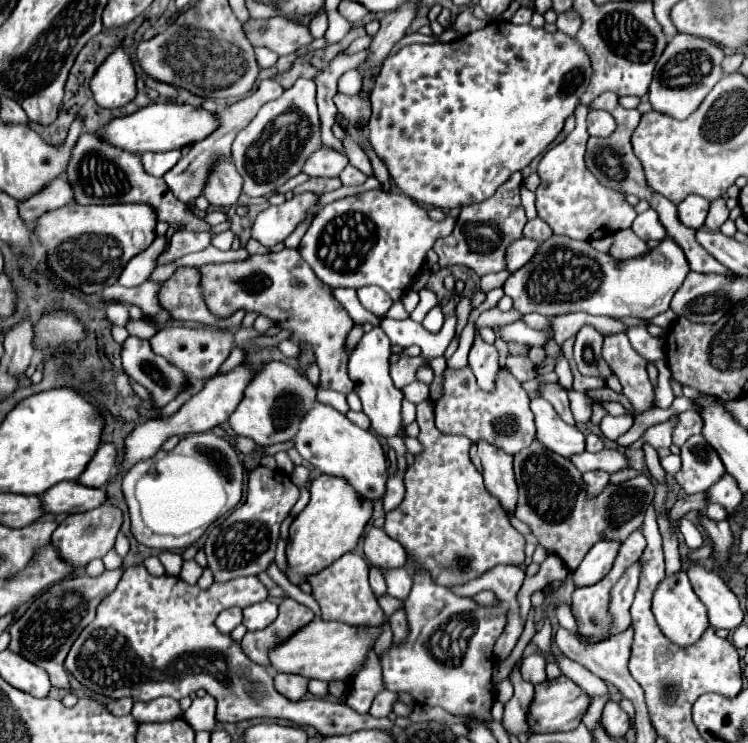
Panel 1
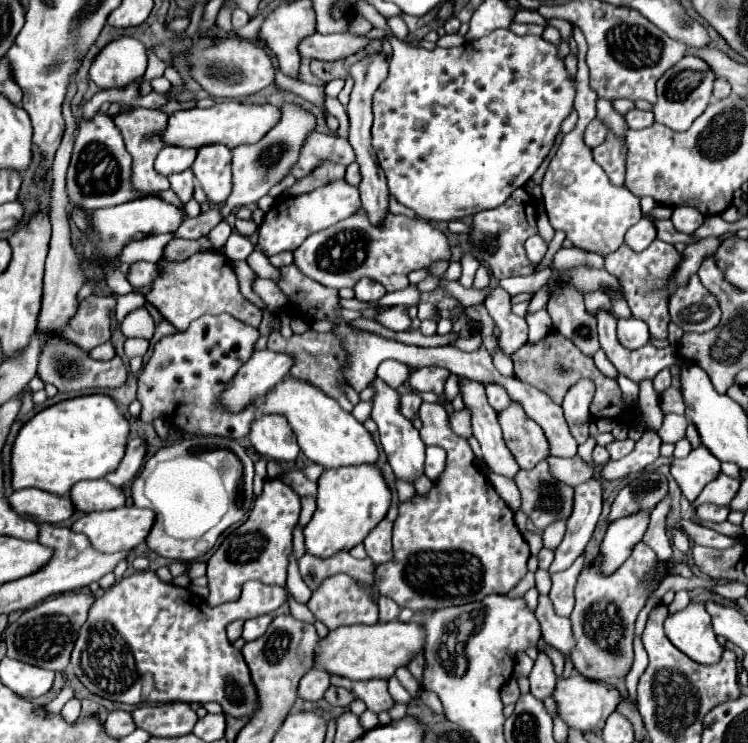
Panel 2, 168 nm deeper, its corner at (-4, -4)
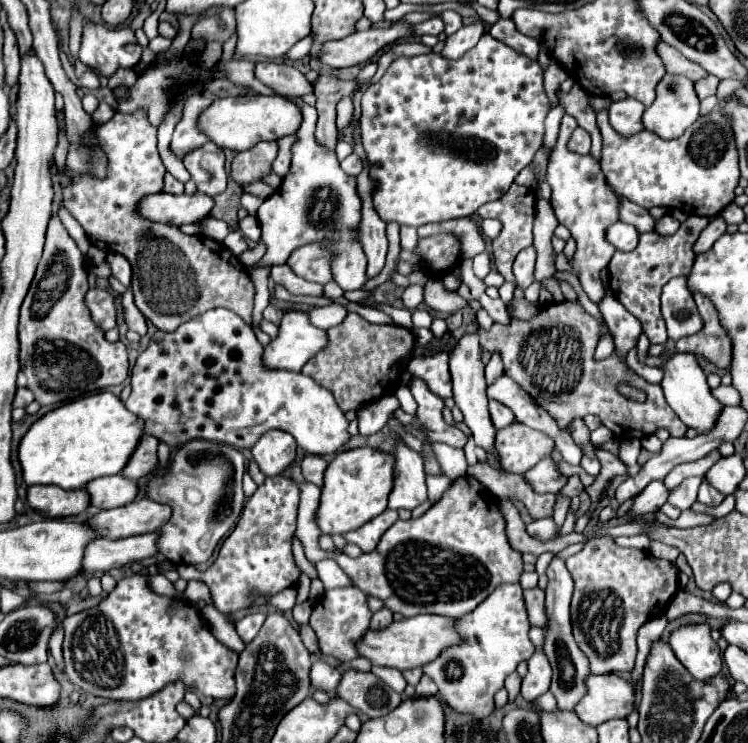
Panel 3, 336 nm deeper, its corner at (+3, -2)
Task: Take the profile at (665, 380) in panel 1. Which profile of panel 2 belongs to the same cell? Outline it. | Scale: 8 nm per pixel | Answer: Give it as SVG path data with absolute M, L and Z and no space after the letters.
M664 414L664 422L662 422L662 428L658 430L658 436L662 438L662 442L676 444L680 438L684 438L686 426L688 426L688 418L678 414Z

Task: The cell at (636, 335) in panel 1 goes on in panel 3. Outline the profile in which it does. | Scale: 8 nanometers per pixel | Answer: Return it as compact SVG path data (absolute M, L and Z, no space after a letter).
M605 294L597 306L613 334L615 350L619 354L627 354L637 344L637 338L643 332L641 324L637 322L637 318L631 312L627 312L621 306L621 302L617 302L617 298L613 294Z

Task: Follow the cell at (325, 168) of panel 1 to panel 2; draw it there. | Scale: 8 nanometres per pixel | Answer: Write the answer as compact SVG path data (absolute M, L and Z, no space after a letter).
M312 132L312 136L308 136L308 140L304 142L304 148L300 154L300 164L296 164L296 168L292 168L292 174L296 178L304 178L326 162L350 166L354 162L352 146L348 144L348 140L342 140L338 136Z

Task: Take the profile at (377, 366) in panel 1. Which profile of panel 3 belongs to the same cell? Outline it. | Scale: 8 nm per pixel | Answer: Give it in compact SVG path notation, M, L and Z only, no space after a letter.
M403 442L395 448L395 486L389 494L389 508L399 510L407 508L413 510L421 502L427 500L427 486L425 486L425 468L423 458L419 454L413 454Z

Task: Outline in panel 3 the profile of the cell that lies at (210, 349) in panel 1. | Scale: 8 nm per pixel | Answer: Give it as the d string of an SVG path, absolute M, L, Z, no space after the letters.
M225 308L209 310L209 314L181 324L175 332L157 330L131 370L131 388L131 396L125 402L127 410L145 420L145 434L153 434L169 448L179 448L189 440L209 440L241 450L251 448L267 430L277 428L289 432L305 452L327 456L335 454L351 438L347 432L349 422L337 410L333 394L301 372L263 366L263 344L249 324Z

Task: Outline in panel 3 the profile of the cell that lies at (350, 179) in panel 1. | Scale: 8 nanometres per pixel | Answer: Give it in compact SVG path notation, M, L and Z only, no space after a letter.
M351 154L341 162L341 168L351 176L359 176L363 170L363 164L361 164L361 158L357 154Z

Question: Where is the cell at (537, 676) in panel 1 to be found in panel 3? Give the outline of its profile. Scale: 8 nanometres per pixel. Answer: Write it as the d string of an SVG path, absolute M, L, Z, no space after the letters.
M537 650L529 662L529 672L523 678L523 686L521 686L521 696L527 702L533 702L535 698L539 698L541 694L545 694L549 690L551 684L551 666L549 662L545 662L545 654L541 654L541 650Z

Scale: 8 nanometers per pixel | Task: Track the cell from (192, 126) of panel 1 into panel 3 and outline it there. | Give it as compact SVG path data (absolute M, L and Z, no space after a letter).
M247 94L239 98L219 98L201 114L201 130L209 134L209 138L221 146L229 148L235 152L249 150L257 142L271 142L287 134L295 134L303 122L301 108L291 102L285 96L273 94L273 96L263 96L263 94Z

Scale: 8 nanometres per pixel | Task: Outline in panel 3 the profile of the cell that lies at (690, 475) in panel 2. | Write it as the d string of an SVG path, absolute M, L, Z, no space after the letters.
M687 478L683 480L677 488L671 490L669 494L669 504L673 504L679 510L687 510L693 506L693 502L697 500L697 490L699 490L701 478Z

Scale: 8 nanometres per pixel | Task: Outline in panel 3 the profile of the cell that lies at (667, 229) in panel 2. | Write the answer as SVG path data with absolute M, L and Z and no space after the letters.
M621 194L617 196L619 196L619 220L635 226L639 232L651 232L655 226L655 218L645 208L625 200Z

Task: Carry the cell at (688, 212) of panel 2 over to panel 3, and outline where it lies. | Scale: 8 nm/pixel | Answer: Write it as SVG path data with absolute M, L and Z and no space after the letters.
M669 214L661 216L661 218L657 220L657 224L655 224L655 232L661 234L661 236L671 236L671 234L675 234L677 230L679 230L679 220L673 218L673 216L669 216Z

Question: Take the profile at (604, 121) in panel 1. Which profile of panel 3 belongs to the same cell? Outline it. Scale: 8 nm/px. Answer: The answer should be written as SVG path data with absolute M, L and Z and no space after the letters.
M577 128L577 130L571 134L571 138L569 138L569 142L567 142L567 148L569 148L571 152L575 152L575 154L589 154L589 148L591 148L591 138L589 138L589 134L585 134L581 128Z

